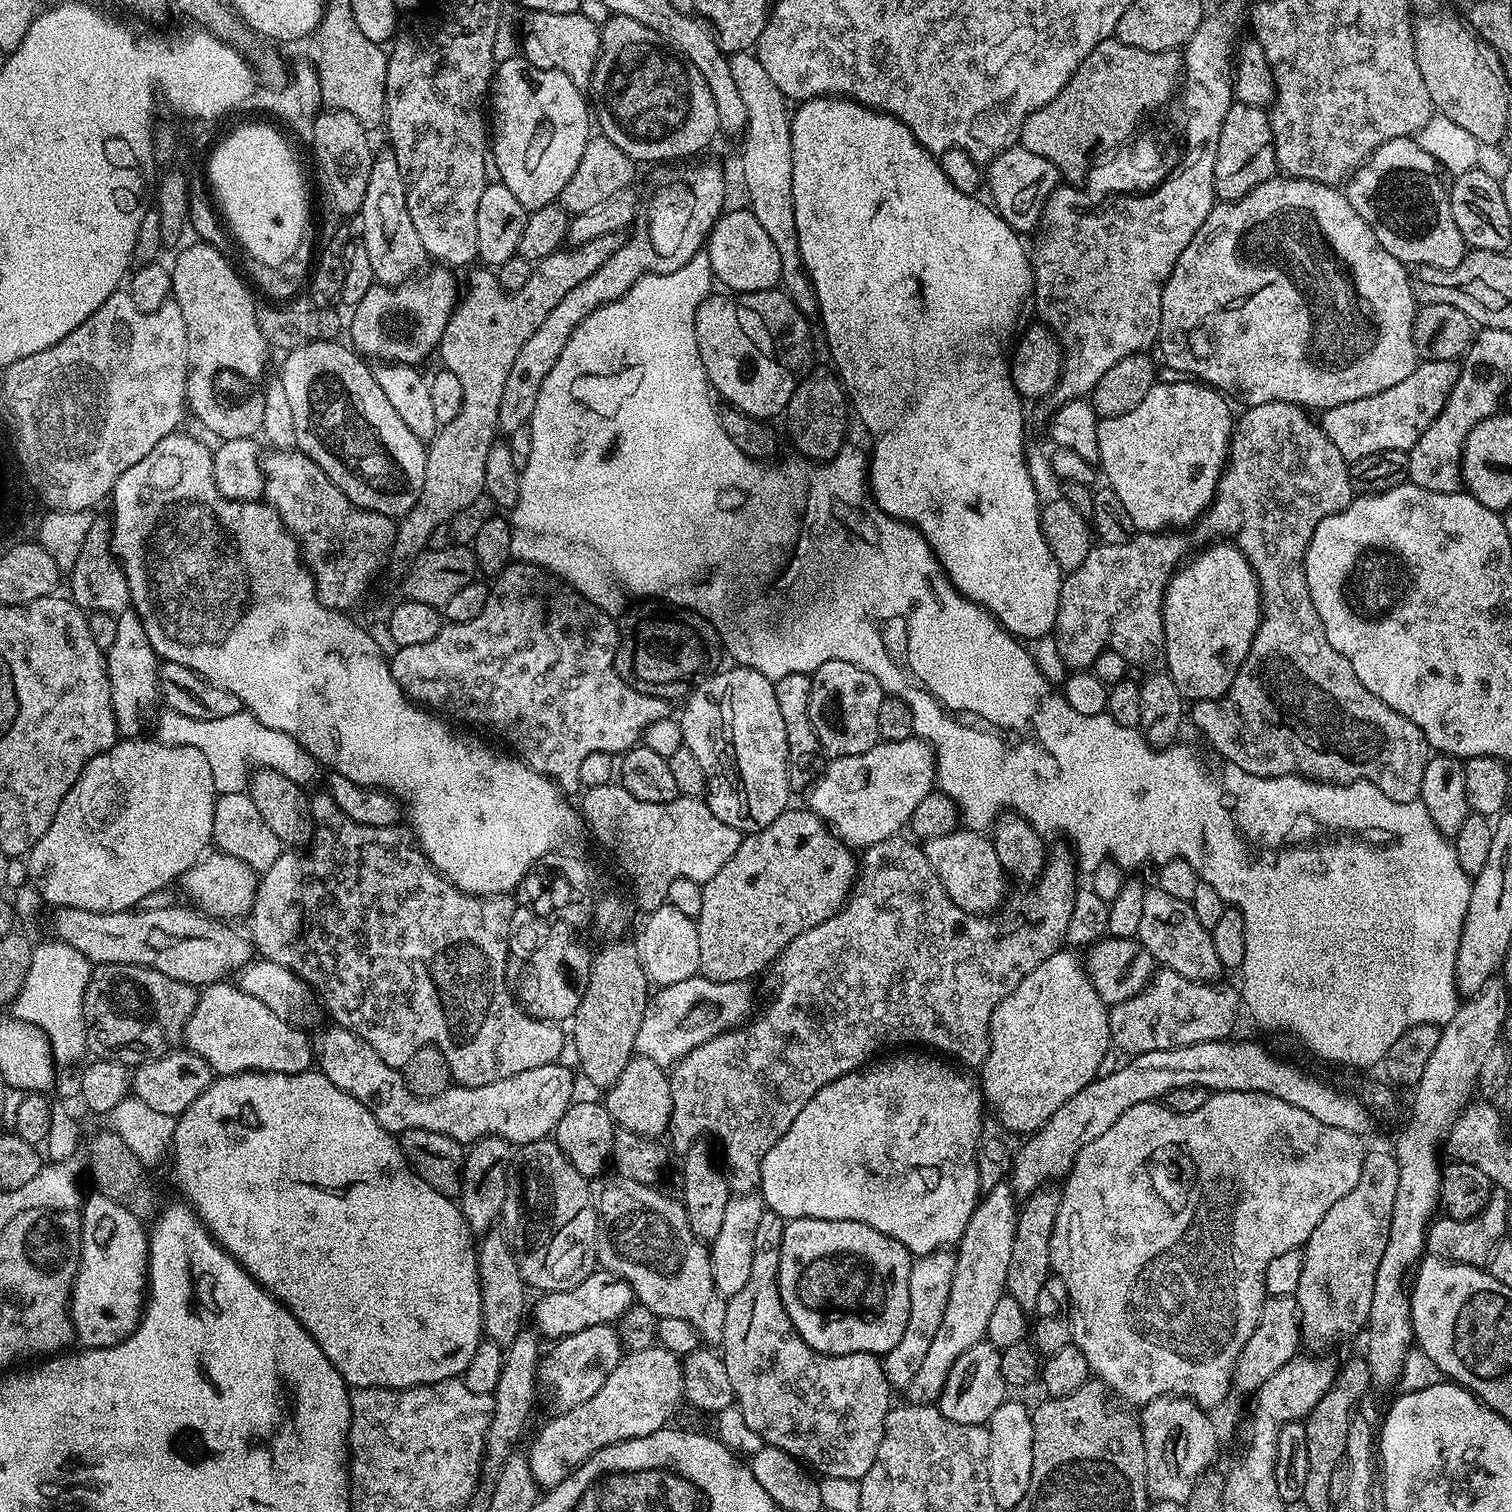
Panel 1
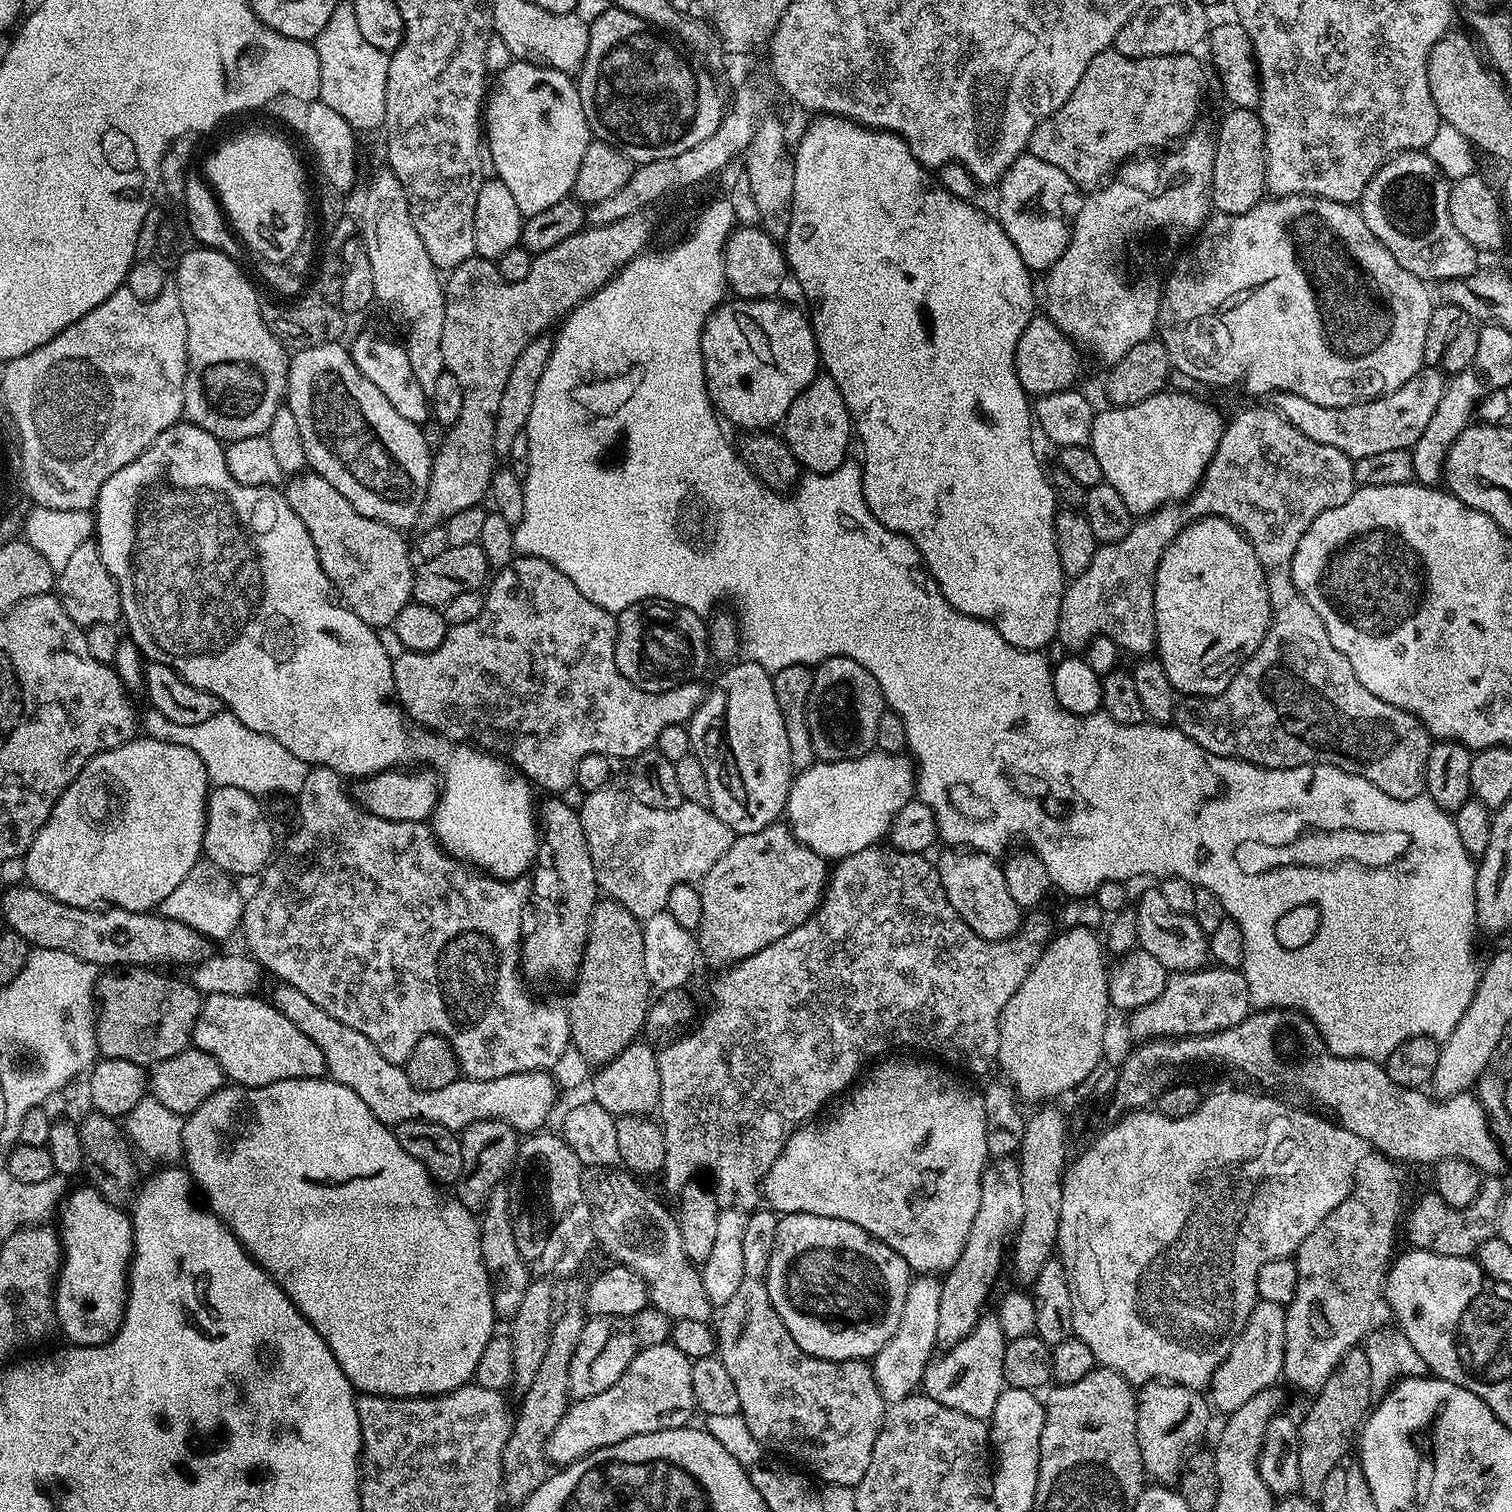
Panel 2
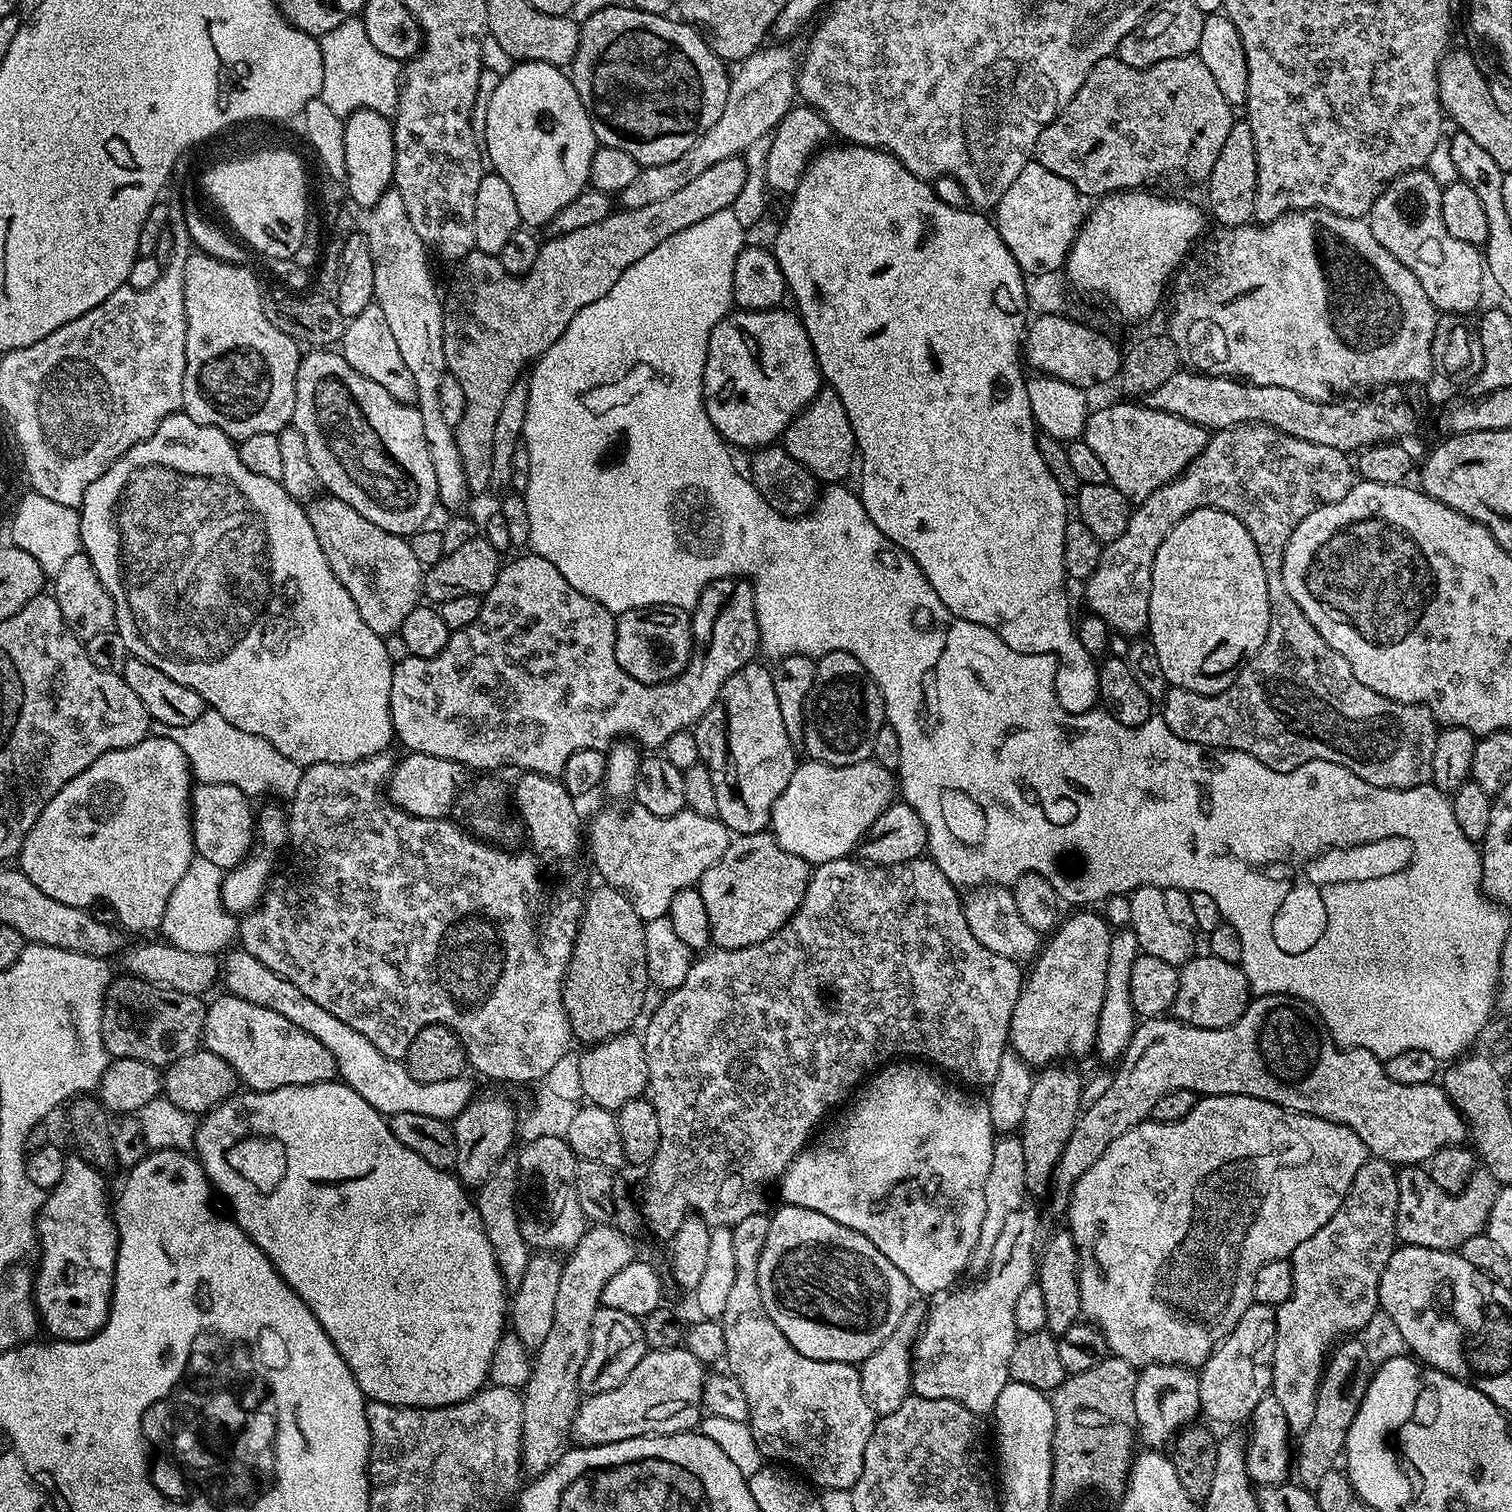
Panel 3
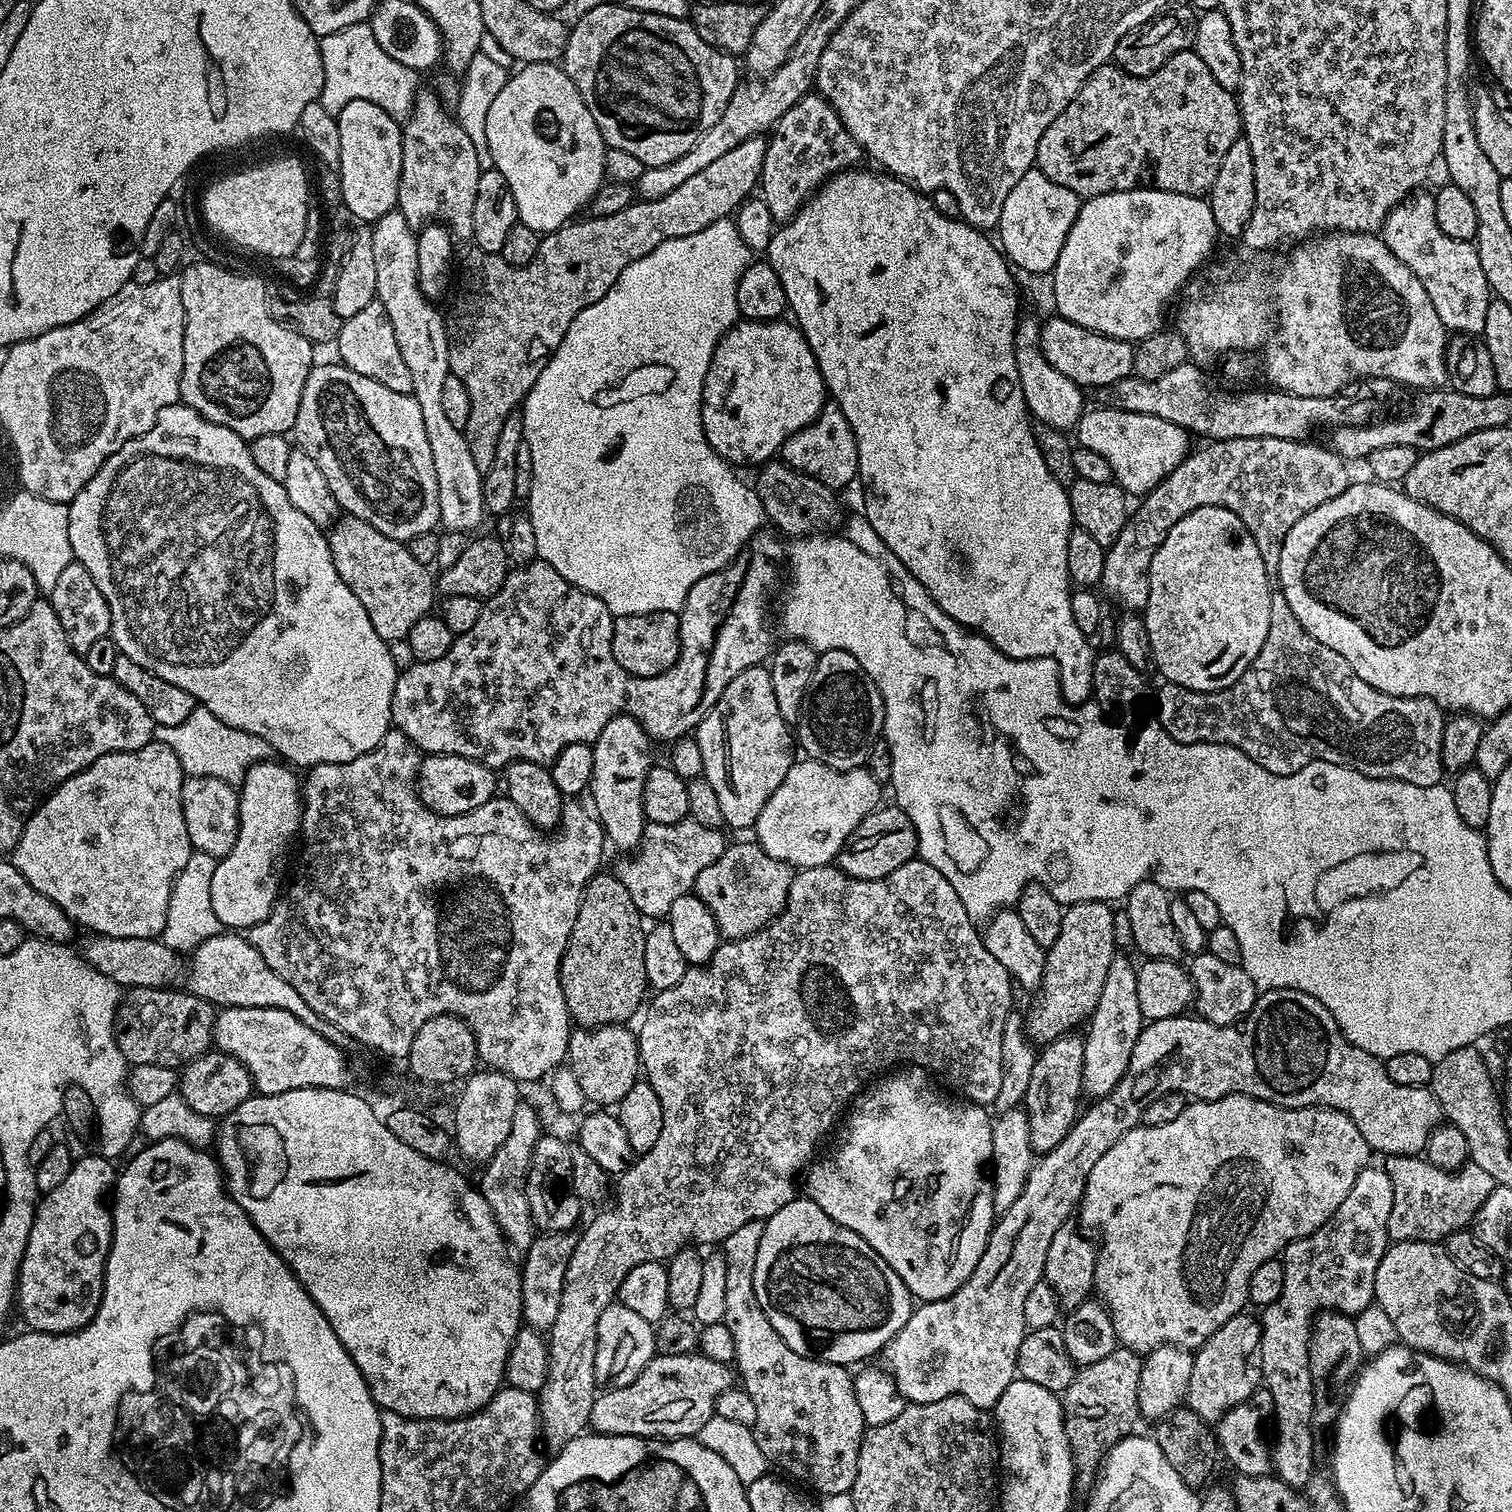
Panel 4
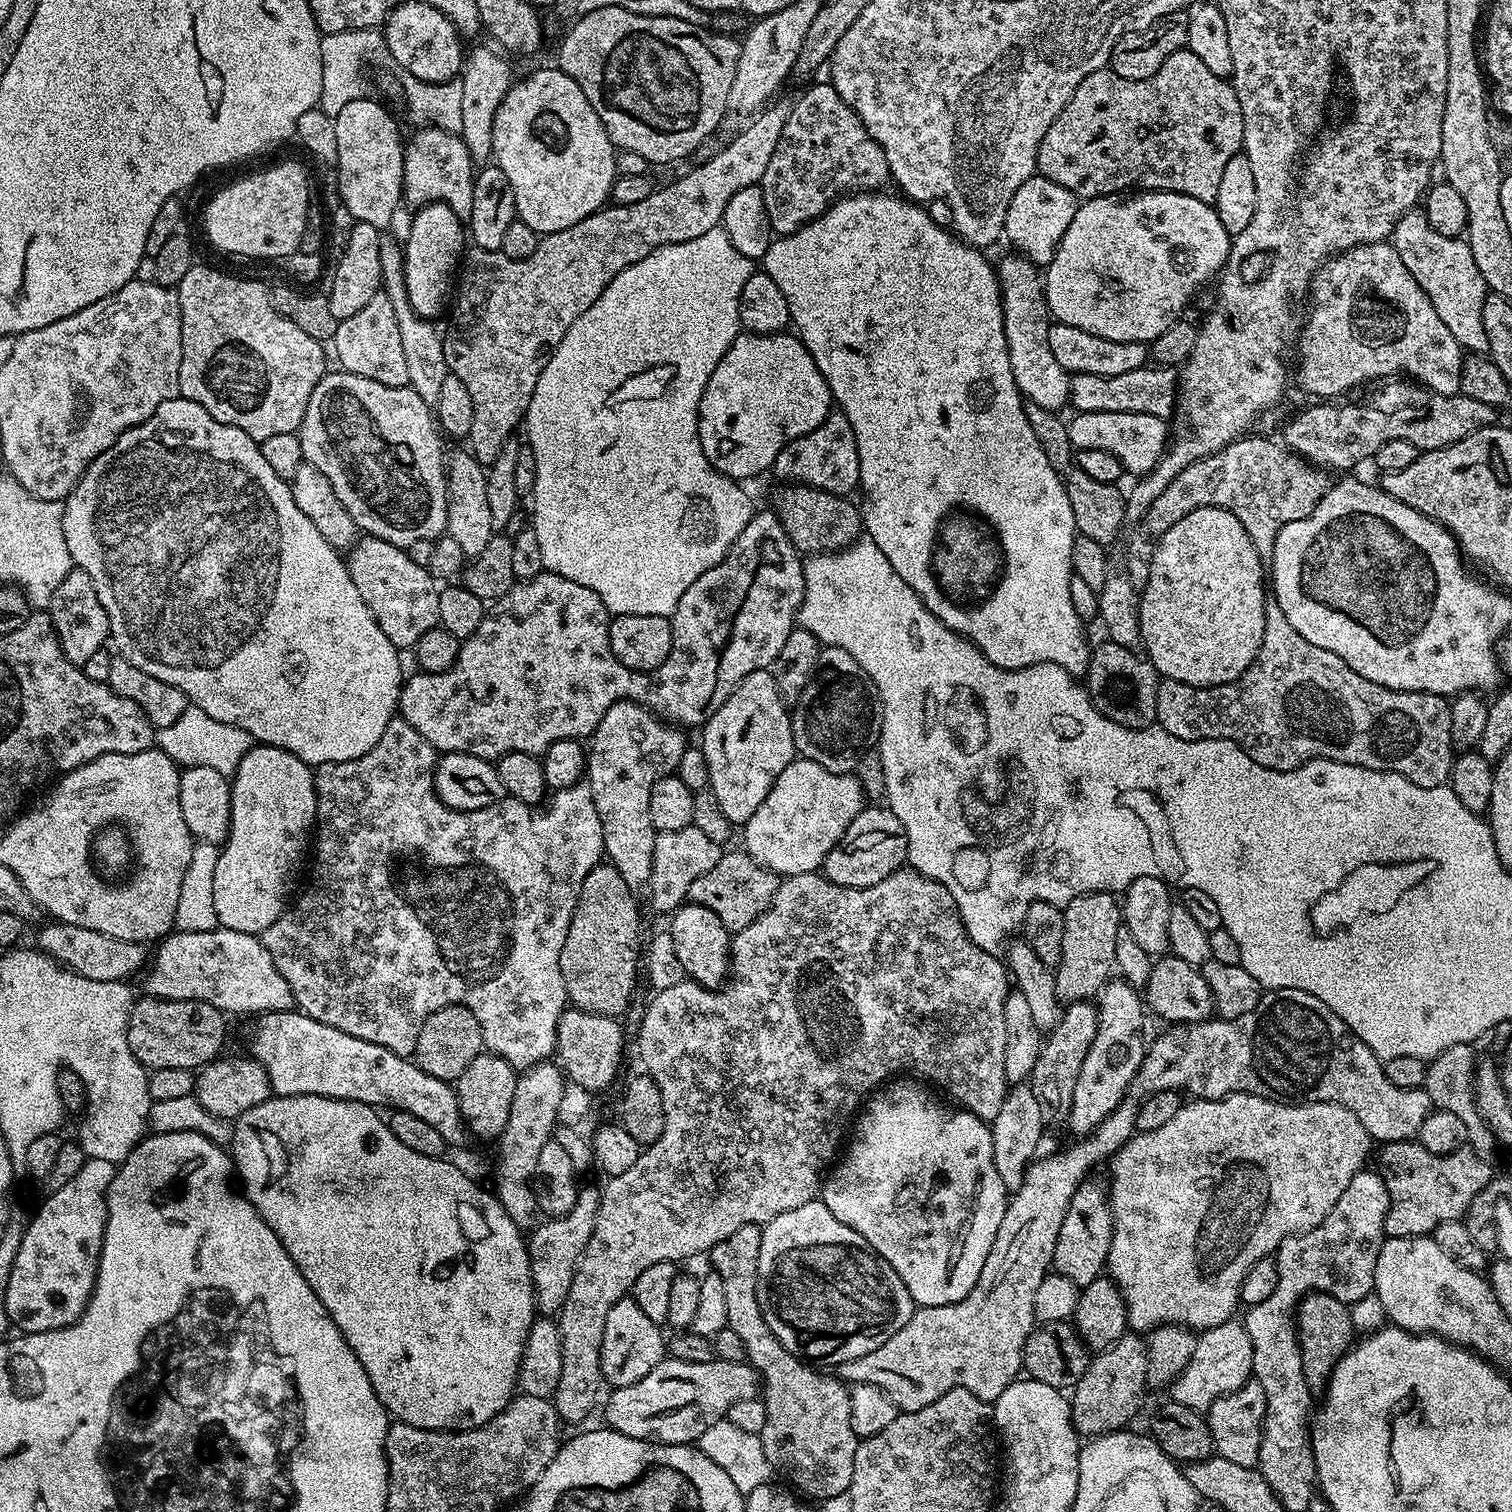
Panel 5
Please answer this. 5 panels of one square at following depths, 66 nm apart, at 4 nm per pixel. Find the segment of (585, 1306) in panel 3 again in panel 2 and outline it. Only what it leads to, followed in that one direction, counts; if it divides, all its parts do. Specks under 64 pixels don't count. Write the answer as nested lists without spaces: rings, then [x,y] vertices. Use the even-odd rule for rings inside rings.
[[[583,1303],[568,1304],[564,1309],[555,1313],[550,1334],[550,1346],[546,1346],[546,1358],[542,1358],[542,1367],[534,1382],[523,1389],[524,1401],[514,1412],[512,1433],[502,1450],[502,1474],[504,1475],[504,1500],[519,1506],[546,1482],[550,1475],[550,1465],[546,1454],[546,1442],[550,1434],[554,1434],[554,1426],[562,1422],[570,1403],[569,1372],[571,1356],[578,1346],[586,1321],[586,1308]]]

